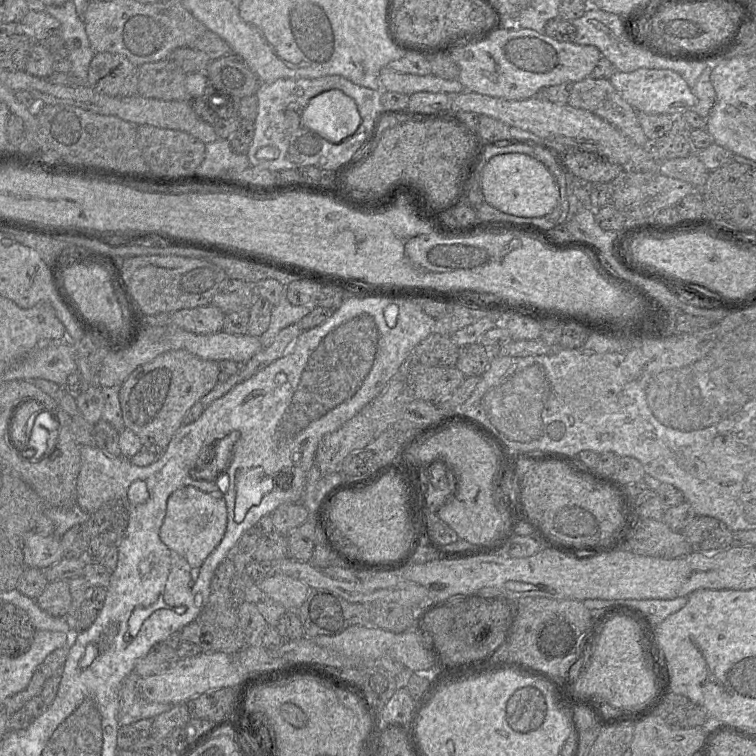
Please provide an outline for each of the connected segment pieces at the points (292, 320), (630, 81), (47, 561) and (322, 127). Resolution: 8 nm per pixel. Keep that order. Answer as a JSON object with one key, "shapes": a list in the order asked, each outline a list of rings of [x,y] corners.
{"shapes":[[[[286,286],[283,289],[279,303],[272,307],[270,324],[268,329],[259,337],[263,347],[272,344],[278,333],[293,324],[297,324],[304,316],[308,315],[316,306],[295,306],[290,303],[286,296]]],[[[639,68],[630,73],[616,70],[609,81],[637,112],[682,115],[687,110],[693,110],[697,104],[697,97],[692,88],[673,70]]],[[[34,531],[26,534],[24,562],[27,568],[45,570],[63,559],[60,538],[54,535],[41,536]]],[[[338,89],[311,98],[301,114],[301,125],[331,143],[340,143],[358,129],[361,118],[355,101]]]]}

